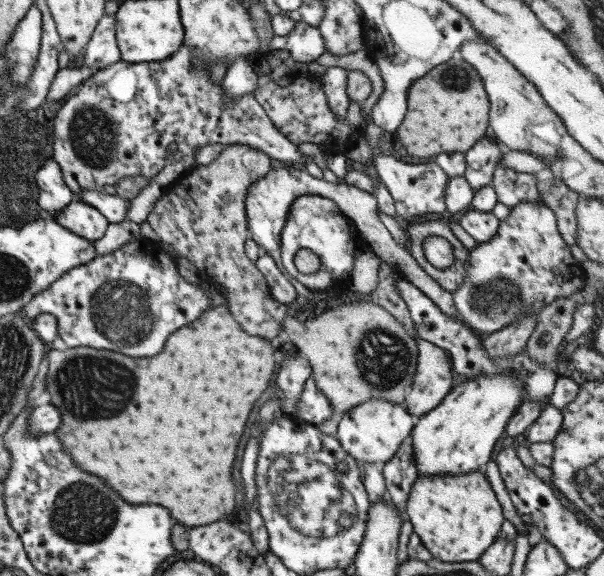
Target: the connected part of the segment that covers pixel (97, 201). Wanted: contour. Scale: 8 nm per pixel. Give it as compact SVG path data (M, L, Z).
M85 189L79 192L79 202L85 203L107 219L108 223L122 223L127 221L126 212L129 206L127 200L121 200L121 197L107 194L102 189Z

